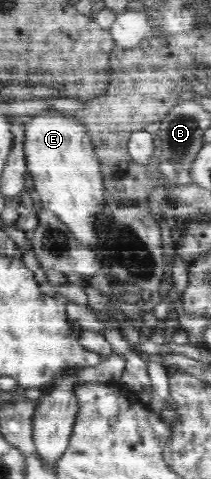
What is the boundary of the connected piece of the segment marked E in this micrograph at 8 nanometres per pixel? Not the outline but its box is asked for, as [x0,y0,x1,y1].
[24,114,108,250]

